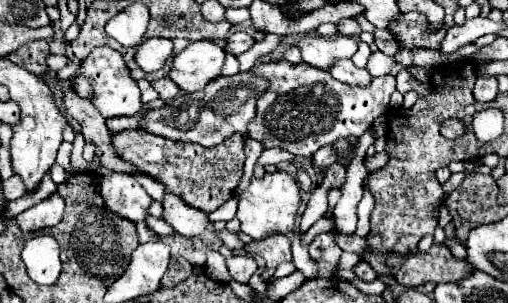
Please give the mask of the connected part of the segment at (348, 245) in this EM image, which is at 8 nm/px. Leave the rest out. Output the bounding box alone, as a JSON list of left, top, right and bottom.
[332,226,368,258]

